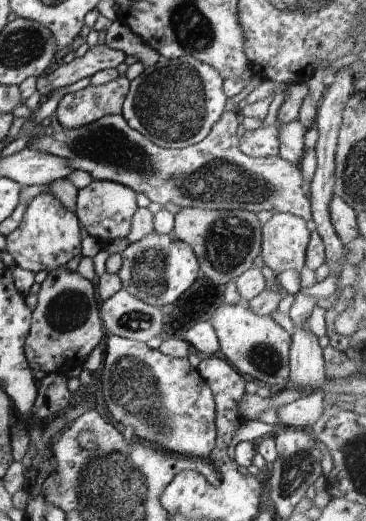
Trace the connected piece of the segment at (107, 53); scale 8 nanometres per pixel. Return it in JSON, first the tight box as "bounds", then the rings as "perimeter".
{"bounds":[37,45,126,98],"perimeter":[[[95,45],[82,57],[74,58],[69,63],[58,66],[51,73],[44,73],[37,78],[38,93],[46,98],[51,91],[72,85],[84,77],[93,76],[100,69],[118,67],[126,59],[125,53],[105,45]]]}

